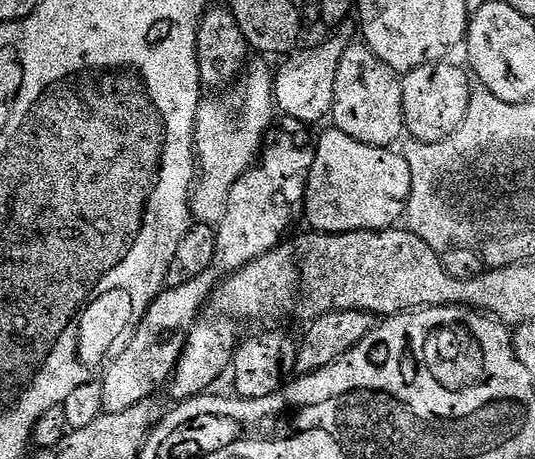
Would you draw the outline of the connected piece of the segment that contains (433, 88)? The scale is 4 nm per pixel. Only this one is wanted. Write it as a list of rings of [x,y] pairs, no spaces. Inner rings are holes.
[[[442,61],[438,64],[426,64],[405,74],[402,78],[402,113],[407,133],[418,145],[442,144],[452,135],[463,119],[468,107],[465,98],[457,99],[464,87],[463,75],[452,65]],[[440,96],[452,100],[448,106],[437,104]]]

